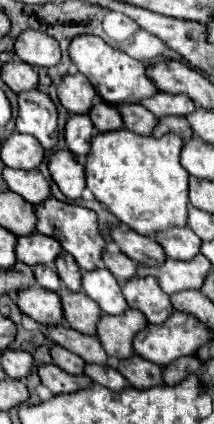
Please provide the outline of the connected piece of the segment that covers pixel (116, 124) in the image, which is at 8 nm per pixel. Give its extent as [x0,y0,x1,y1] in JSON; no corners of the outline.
[88,98,124,132]

